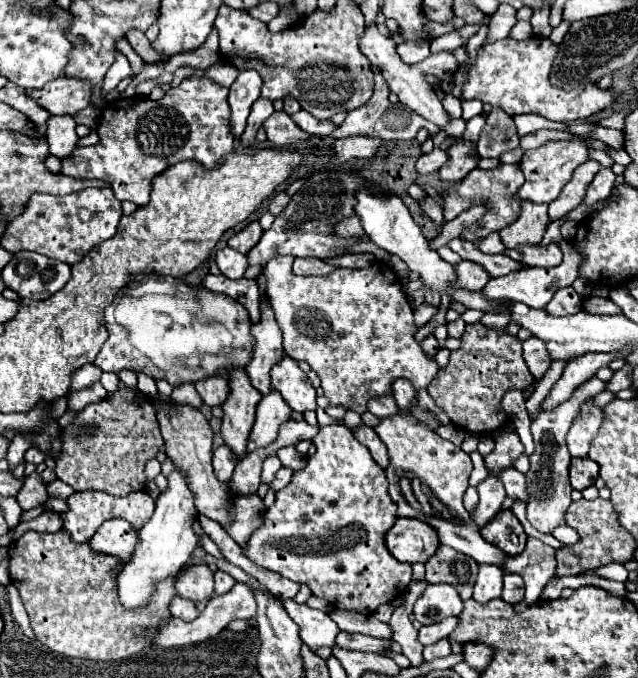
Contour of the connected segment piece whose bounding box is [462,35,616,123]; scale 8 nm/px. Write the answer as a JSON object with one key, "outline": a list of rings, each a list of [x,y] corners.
{"outline":[[[530,37],[526,41],[502,39],[496,43],[484,43],[478,51],[476,65],[470,67],[468,83],[464,85],[462,99],[480,99],[492,107],[502,107],[508,115],[536,113],[550,121],[572,123],[586,119],[604,107],[610,107],[614,95],[610,89],[600,89],[596,85],[584,85],[574,91],[562,91],[550,85],[550,67],[558,53],[558,45],[544,37]]]}

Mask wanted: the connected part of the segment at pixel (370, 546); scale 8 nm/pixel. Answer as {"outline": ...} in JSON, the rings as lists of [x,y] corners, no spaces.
{"outline":[[[340,423],[322,427],[312,443],[316,445],[316,453],[308,459],[308,465],[296,471],[292,481],[276,493],[274,505],[266,509],[262,525],[250,535],[242,551],[258,567],[308,585],[312,595],[326,599],[332,607],[370,615],[378,605],[402,597],[412,577],[412,565],[394,561],[384,545],[386,529],[396,521],[396,505],[388,495],[384,469],[370,457],[368,449],[354,439],[352,431]]]}

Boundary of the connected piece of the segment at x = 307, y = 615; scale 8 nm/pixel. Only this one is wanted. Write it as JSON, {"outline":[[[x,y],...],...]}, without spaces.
{"outline":[[[292,599],[284,601],[286,611],[300,627],[300,637],[308,647],[332,647],[336,635],[340,633],[338,625],[330,619],[328,613],[310,609],[308,605],[298,605]]]}

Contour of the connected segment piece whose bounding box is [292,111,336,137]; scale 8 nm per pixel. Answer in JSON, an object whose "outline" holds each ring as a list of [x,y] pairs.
{"outline":[[[298,111],[296,115],[292,115],[292,119],[294,119],[294,123],[300,129],[304,129],[310,135],[322,135],[322,137],[326,137],[326,135],[330,135],[336,129],[334,123],[320,121],[320,119],[316,119],[316,117],[312,117],[310,113],[304,113],[304,111]]]}

